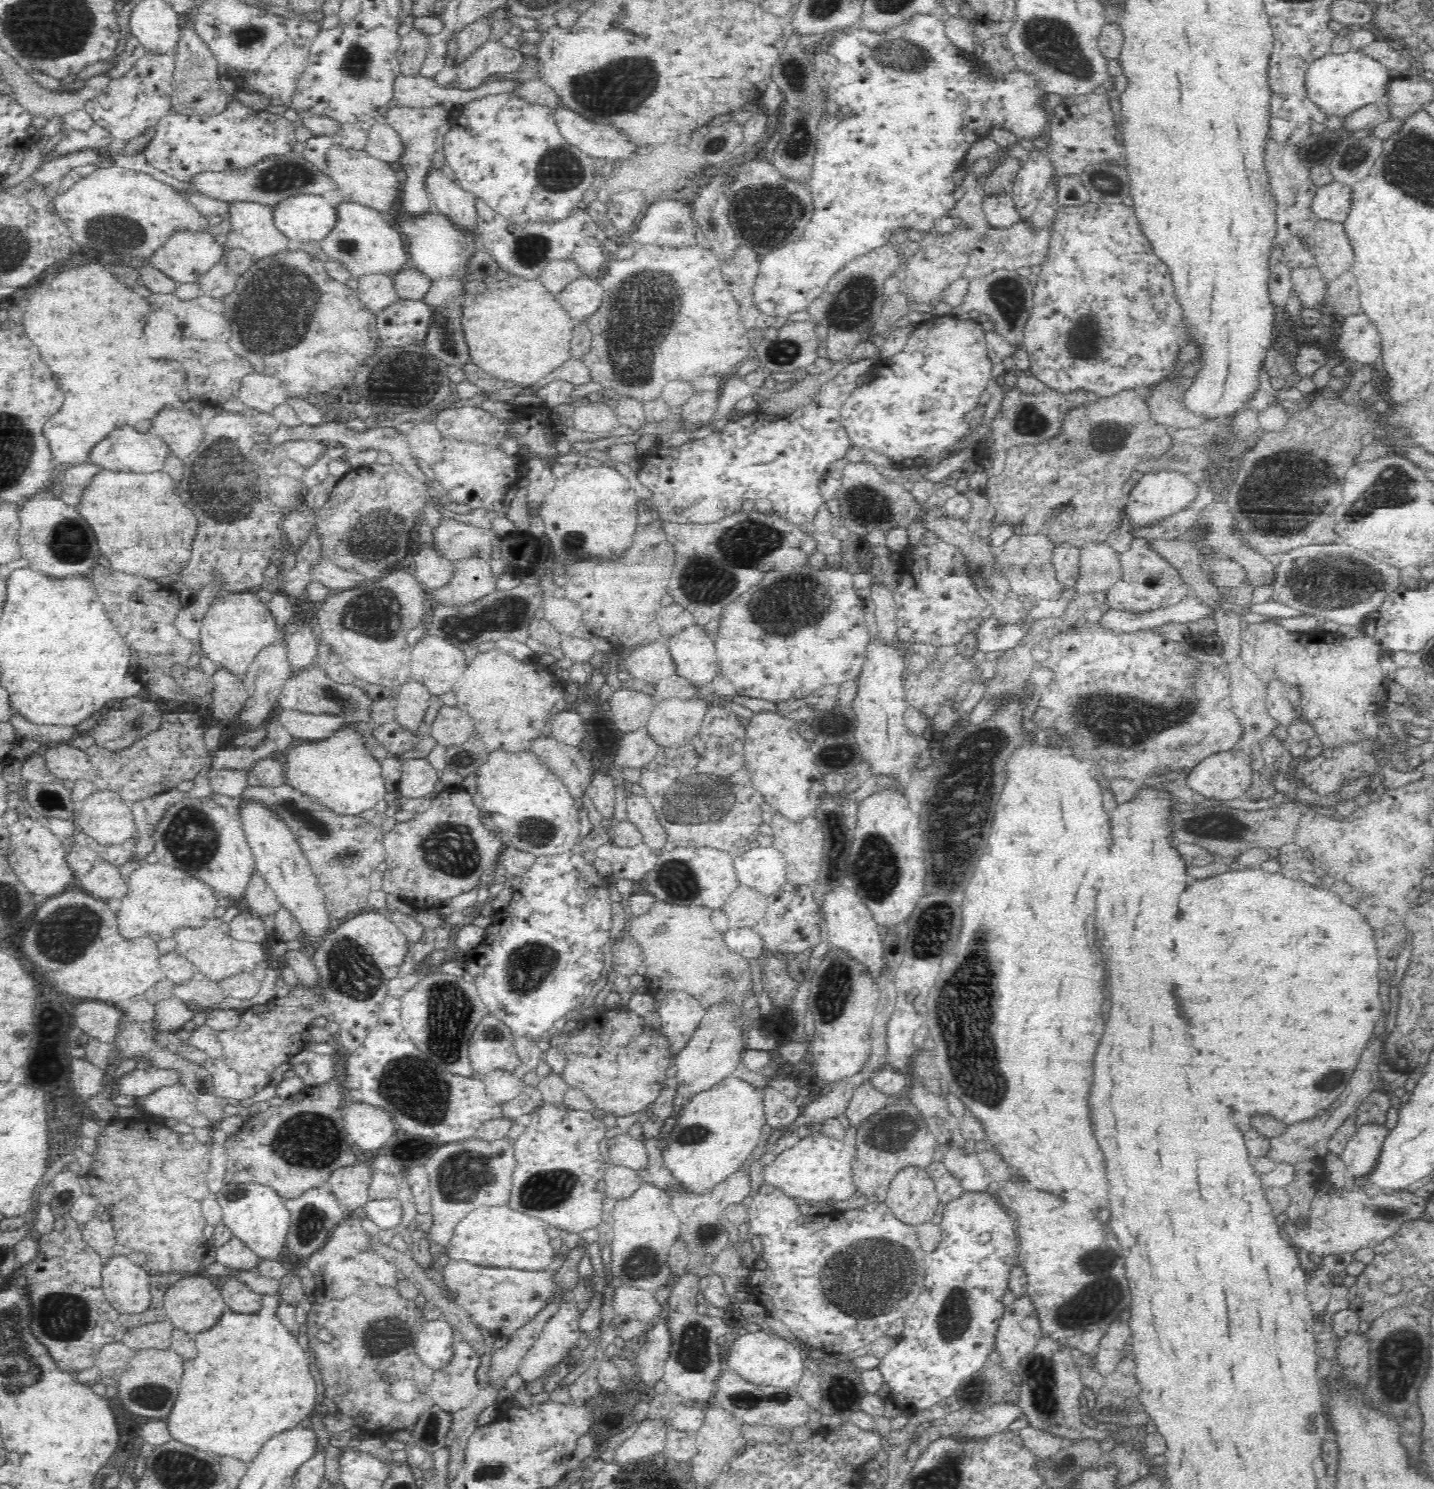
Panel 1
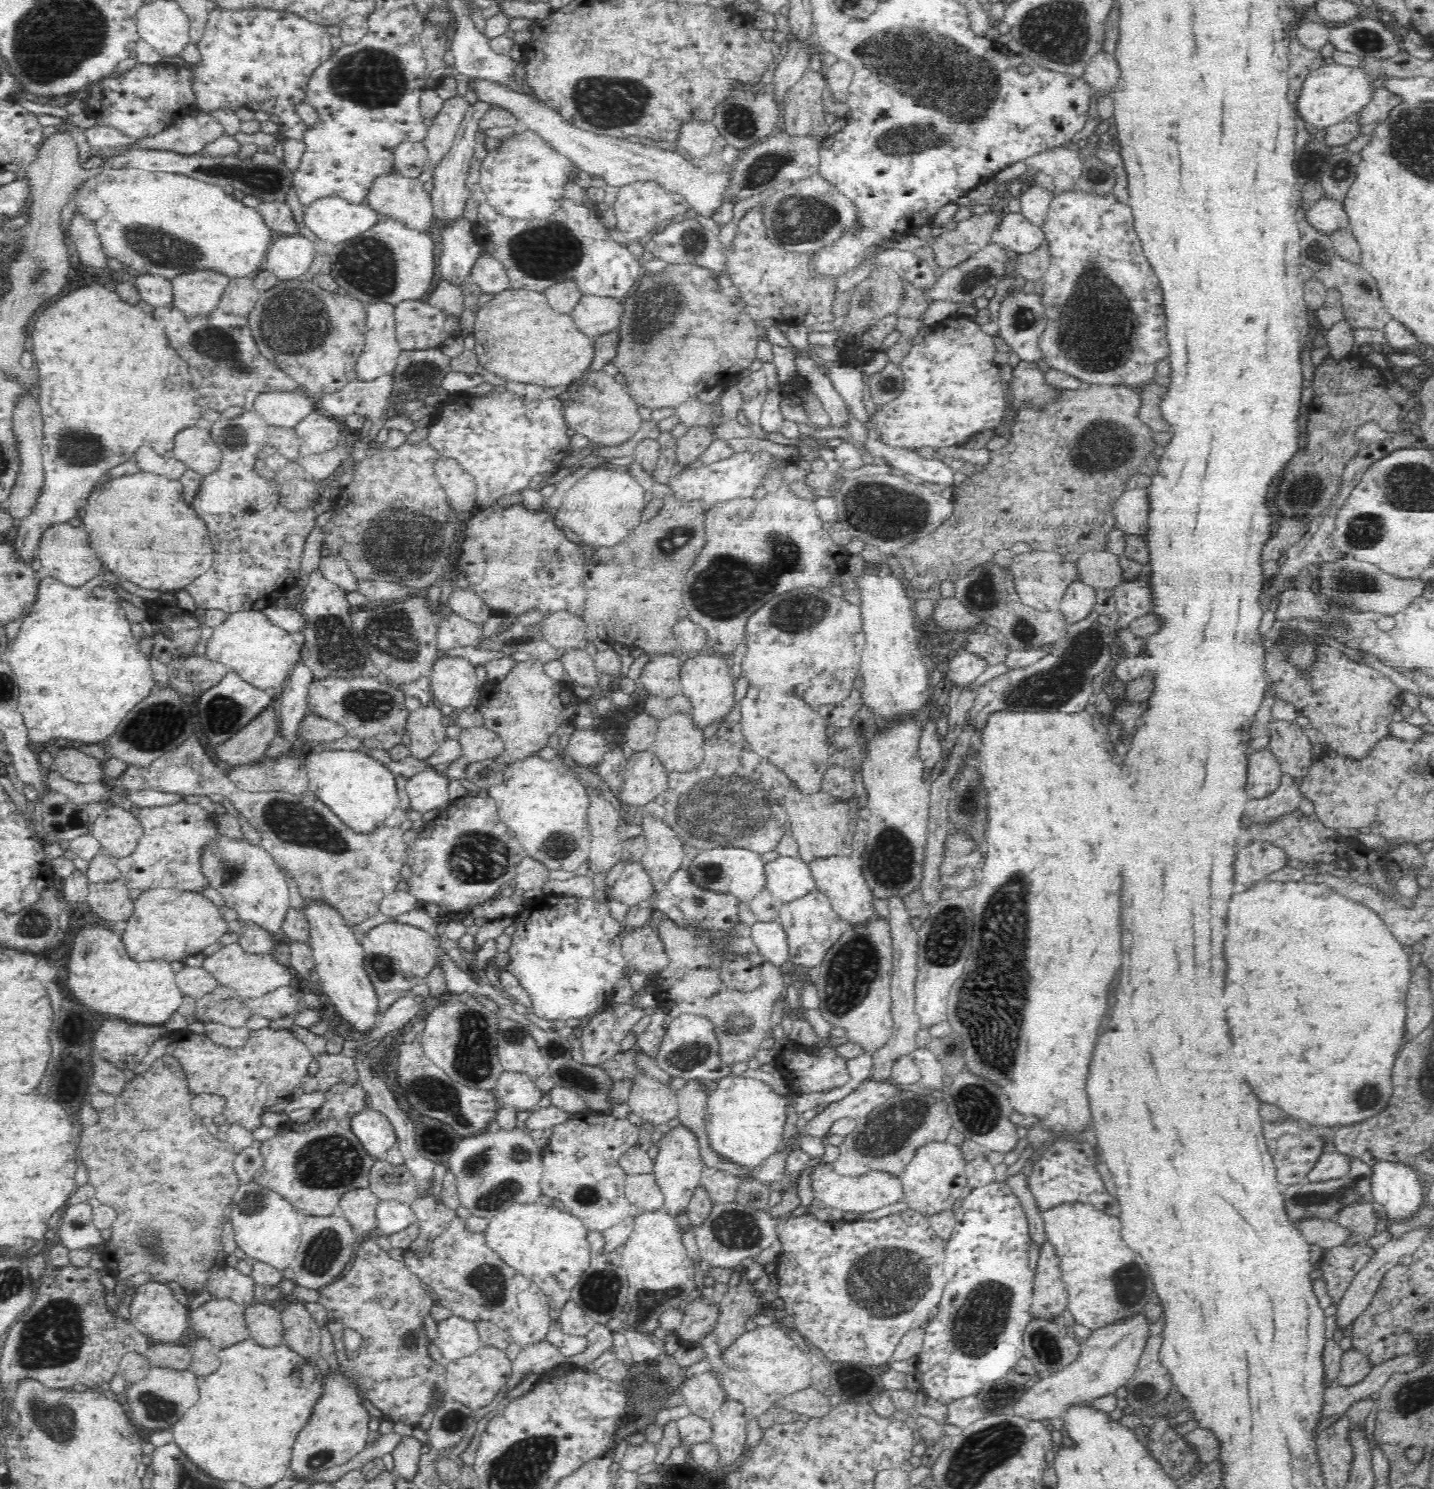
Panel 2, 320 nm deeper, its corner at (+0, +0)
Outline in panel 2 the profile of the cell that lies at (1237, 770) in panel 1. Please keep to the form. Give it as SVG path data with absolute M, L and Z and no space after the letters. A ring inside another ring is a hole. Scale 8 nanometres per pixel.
M1268 749L1253 750L1246 756L1244 792L1251 799L1269 796L1280 784L1281 768Z

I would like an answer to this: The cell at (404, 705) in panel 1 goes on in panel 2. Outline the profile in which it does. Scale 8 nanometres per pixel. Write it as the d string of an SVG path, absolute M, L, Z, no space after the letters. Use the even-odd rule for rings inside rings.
M432 702L408 711L405 734L410 738L410 755L420 760L427 757L435 746L447 738L446 721L446 716Z

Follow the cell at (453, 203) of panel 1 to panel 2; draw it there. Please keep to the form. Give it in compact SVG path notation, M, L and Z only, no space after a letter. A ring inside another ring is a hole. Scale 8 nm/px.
M481 248L469 274L469 280L480 286L484 292L500 292L510 288L506 269L500 260L491 254L491 250Z

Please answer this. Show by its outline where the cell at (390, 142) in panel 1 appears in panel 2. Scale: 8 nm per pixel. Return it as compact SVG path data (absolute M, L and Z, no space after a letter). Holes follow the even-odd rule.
M402 141L393 148L393 167L400 175L417 178L429 161L427 148L421 141Z

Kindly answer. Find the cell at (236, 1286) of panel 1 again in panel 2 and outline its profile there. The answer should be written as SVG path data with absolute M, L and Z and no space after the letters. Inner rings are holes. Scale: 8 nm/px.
M254 1301L246 1304L243 1310L243 1319L247 1329L251 1332L250 1337L261 1345L271 1347L283 1340L283 1326L281 1323L281 1312L274 1309L270 1304Z

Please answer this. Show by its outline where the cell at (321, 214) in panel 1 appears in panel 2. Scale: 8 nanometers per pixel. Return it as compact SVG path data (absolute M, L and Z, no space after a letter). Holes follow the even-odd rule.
M338 196L318 198L312 204L305 206L303 211L302 222L304 222L304 227L308 228L314 236L324 236L324 239L328 238L330 242L334 242L336 245L346 242L370 226L374 226L379 217L379 214L371 210L366 204L350 203L349 200Z

